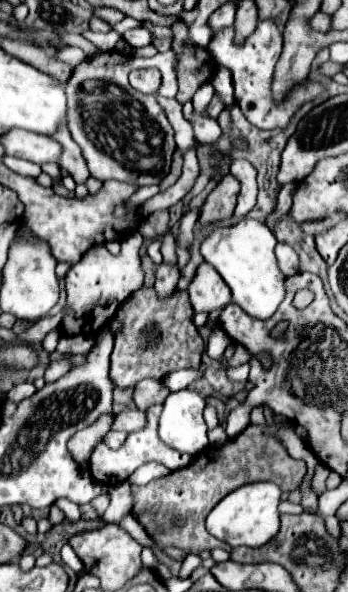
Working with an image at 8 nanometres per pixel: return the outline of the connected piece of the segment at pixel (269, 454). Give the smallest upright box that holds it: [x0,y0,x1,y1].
[132,425,306,553]

